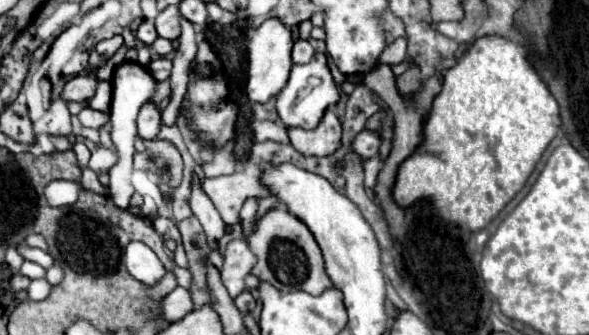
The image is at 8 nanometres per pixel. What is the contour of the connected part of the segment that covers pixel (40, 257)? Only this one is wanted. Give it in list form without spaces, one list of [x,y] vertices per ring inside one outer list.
[[[17,246],[17,252],[25,258],[25,260],[31,260],[31,262],[37,262],[39,266],[43,268],[49,268],[53,264],[53,258],[51,254],[47,254],[45,250],[39,250],[39,248],[31,248],[31,246]]]

